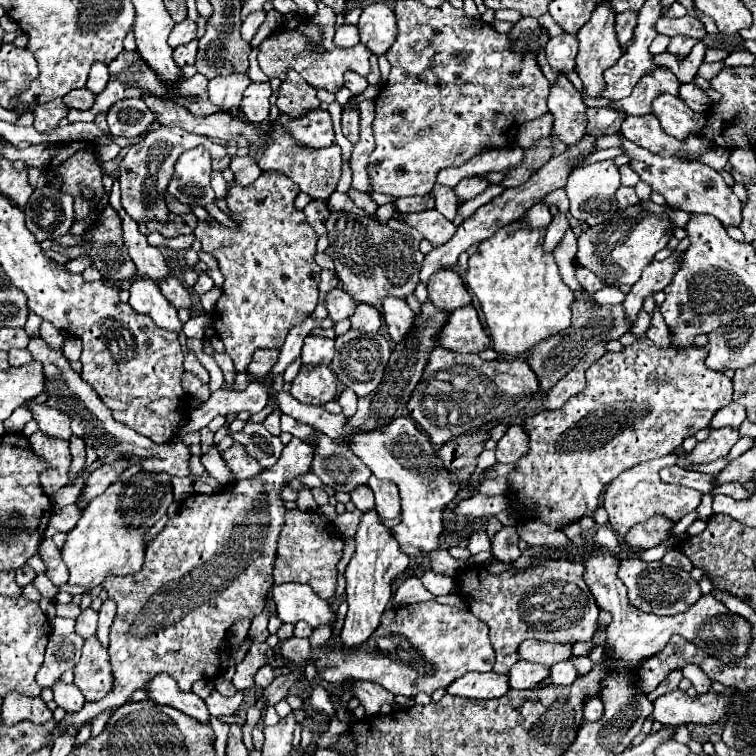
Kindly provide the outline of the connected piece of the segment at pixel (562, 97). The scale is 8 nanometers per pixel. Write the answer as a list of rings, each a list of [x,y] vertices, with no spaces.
[[[566,76],[550,86],[548,110],[554,114],[552,136],[570,146],[586,134],[586,106]]]

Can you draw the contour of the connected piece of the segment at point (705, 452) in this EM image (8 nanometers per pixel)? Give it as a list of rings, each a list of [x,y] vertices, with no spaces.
[[[720,428],[720,430],[712,430],[708,440],[698,442],[696,448],[686,454],[686,458],[690,458],[694,464],[706,464],[706,462],[714,462],[722,456],[726,456],[730,452],[730,448],[738,442],[740,434],[736,428]]]

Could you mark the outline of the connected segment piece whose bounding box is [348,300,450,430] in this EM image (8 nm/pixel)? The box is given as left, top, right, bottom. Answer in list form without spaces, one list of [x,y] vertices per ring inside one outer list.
[[[426,300],[420,306],[420,312],[414,316],[410,332],[406,334],[406,338],[402,342],[398,342],[394,346],[380,386],[372,394],[368,394],[364,398],[358,398],[358,410],[348,420],[350,428],[374,430],[374,428],[386,426],[388,422],[392,422],[398,416],[404,416],[404,410],[406,410],[406,404],[408,404],[408,396],[412,396],[412,390],[420,382],[420,376],[422,376],[422,370],[424,370],[424,366],[426,366],[428,358],[430,358],[430,352],[438,346],[436,344],[438,342],[438,334],[440,334],[440,330],[446,324],[448,314],[450,314],[448,310],[438,310],[430,300]]]

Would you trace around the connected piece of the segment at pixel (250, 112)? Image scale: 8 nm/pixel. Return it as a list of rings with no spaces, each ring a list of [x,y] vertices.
[[[268,82],[264,84],[250,84],[244,92],[244,98],[240,102],[240,110],[244,114],[244,118],[252,124],[260,124],[268,118],[270,112],[270,96],[272,96],[272,88]]]

